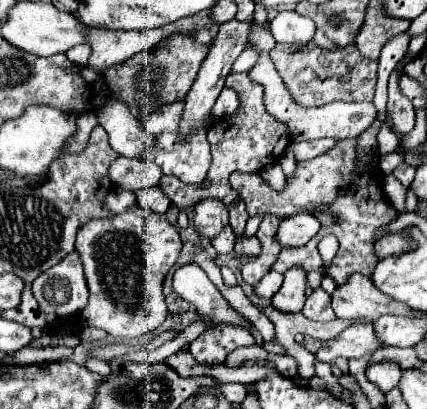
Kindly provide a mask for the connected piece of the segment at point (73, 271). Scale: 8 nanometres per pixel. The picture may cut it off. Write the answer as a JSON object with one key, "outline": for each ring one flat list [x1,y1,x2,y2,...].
{"outline":[[73,251,55,267,47,269,33,281,33,295,43,313,53,313,59,319,81,315,87,305,87,283,79,255]]}

